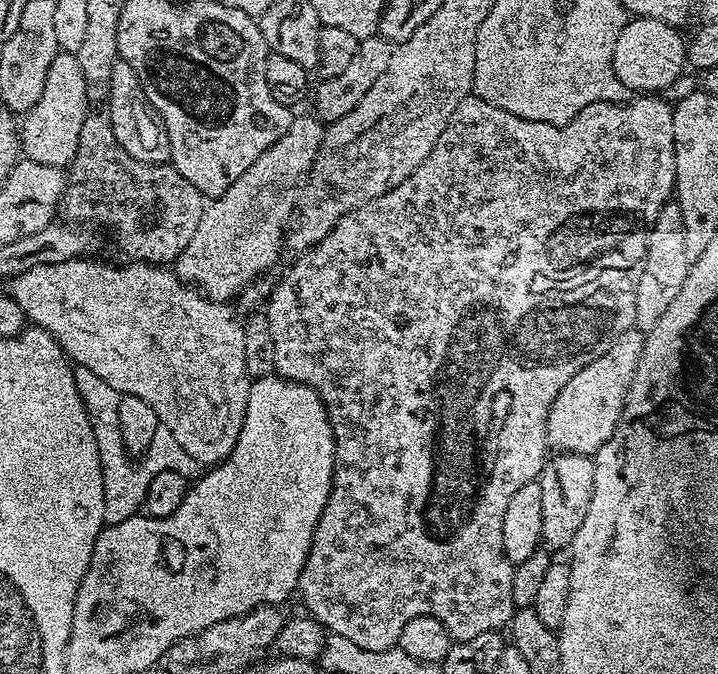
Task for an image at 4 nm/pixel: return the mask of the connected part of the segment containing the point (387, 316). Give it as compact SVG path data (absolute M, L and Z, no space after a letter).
M474 94L465 95L464 101L454 110L449 118L447 126L442 130L438 142L432 148L431 154L422 161L418 167L412 169L403 177L404 181L393 183L388 191L382 193L378 198L367 200L362 206L355 208L350 214L346 214L332 227L332 233L326 238L313 244L292 264L292 269L280 280L280 285L272 292L272 301L266 305L268 314L268 325L274 334L274 342L277 349L292 348L289 352L281 351L278 356L278 368L286 380L296 380L299 384L309 384L319 393L320 399L328 409L328 417L331 418L332 432L336 436L336 475L332 478L332 490L328 496L327 504L320 515L319 522L312 535L312 545L308 551L302 574L297 584L298 596L304 599L305 606L311 611L311 617L329 633L337 636L345 636L355 642L359 648L365 648L371 652L383 652L395 645L402 634L402 626L410 622L410 618L419 616L433 616L442 622L448 635L453 641L459 642L478 638L478 634L487 632L500 632L507 629L512 622L512 616L516 613L514 602L514 590L512 589L513 565L506 558L504 543L502 542L502 518L506 518L506 506L510 497L523 486L531 484L539 477L540 471L546 463L546 455L549 451L548 435L546 434L546 422L550 414L550 406L554 398L594 358L598 358L618 338L620 332L633 327L636 323L636 287L642 279L643 268L646 268L646 250L648 249L648 229L658 218L662 206L669 201L676 187L676 143L674 142L674 118L672 117L673 105L659 100L656 94L640 94L631 100L623 102L615 100L599 100L593 104L587 104L584 109L569 120L567 124L547 124L537 120L527 120L521 116L510 114L490 102L480 100Z

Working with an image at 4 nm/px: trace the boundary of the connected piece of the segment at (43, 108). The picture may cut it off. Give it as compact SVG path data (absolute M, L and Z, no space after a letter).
M59 51L50 62L50 74L46 74L46 86L42 98L27 113L22 124L22 152L27 159L64 168L76 157L82 122L86 122L90 101L88 101L88 80L84 77L81 57L74 52Z

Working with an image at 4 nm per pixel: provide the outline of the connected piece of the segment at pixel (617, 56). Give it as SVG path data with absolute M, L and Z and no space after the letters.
M650 16L629 19L619 32L612 55L615 76L625 89L634 92L660 92L674 83L686 66L686 42L673 25Z

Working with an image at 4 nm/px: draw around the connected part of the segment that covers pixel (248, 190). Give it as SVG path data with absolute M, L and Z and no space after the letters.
M297 115L290 130L264 152L263 158L205 207L194 238L174 261L174 271L185 284L203 290L214 302L228 302L235 292L235 296L243 293L253 283L251 280L275 266L284 244L284 231L289 231L294 216L292 191L300 179L301 183L311 173L325 131L315 115Z

